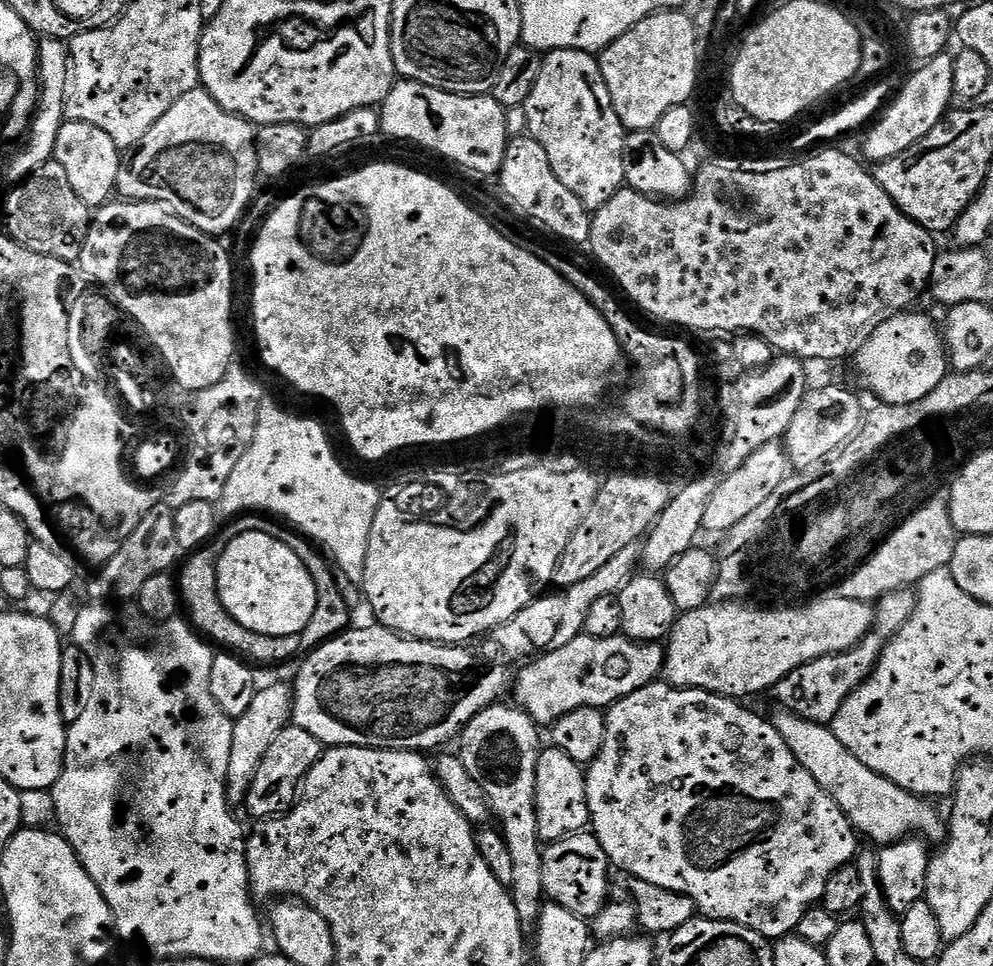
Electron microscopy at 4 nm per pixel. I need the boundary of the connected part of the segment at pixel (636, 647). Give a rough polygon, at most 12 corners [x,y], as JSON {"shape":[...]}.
{"shape":[[581,634],[515,673],[541,726],[607,710],[663,673],[665,645]]}

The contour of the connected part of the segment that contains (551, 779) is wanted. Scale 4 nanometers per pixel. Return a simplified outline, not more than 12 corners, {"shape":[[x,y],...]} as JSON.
{"shape":[[554,746],[536,775],[541,841],[589,827],[585,769]]}

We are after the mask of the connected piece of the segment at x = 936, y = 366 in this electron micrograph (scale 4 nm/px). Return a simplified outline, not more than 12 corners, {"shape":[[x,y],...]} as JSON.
{"shape":[[905,310],[854,354],[877,401],[924,398],[950,372],[945,337]]}

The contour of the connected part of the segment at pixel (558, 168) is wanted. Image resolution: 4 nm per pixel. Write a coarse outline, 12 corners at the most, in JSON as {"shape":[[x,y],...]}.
{"shape":[[543,57],[527,135],[589,210],[625,187],[599,59]]}

